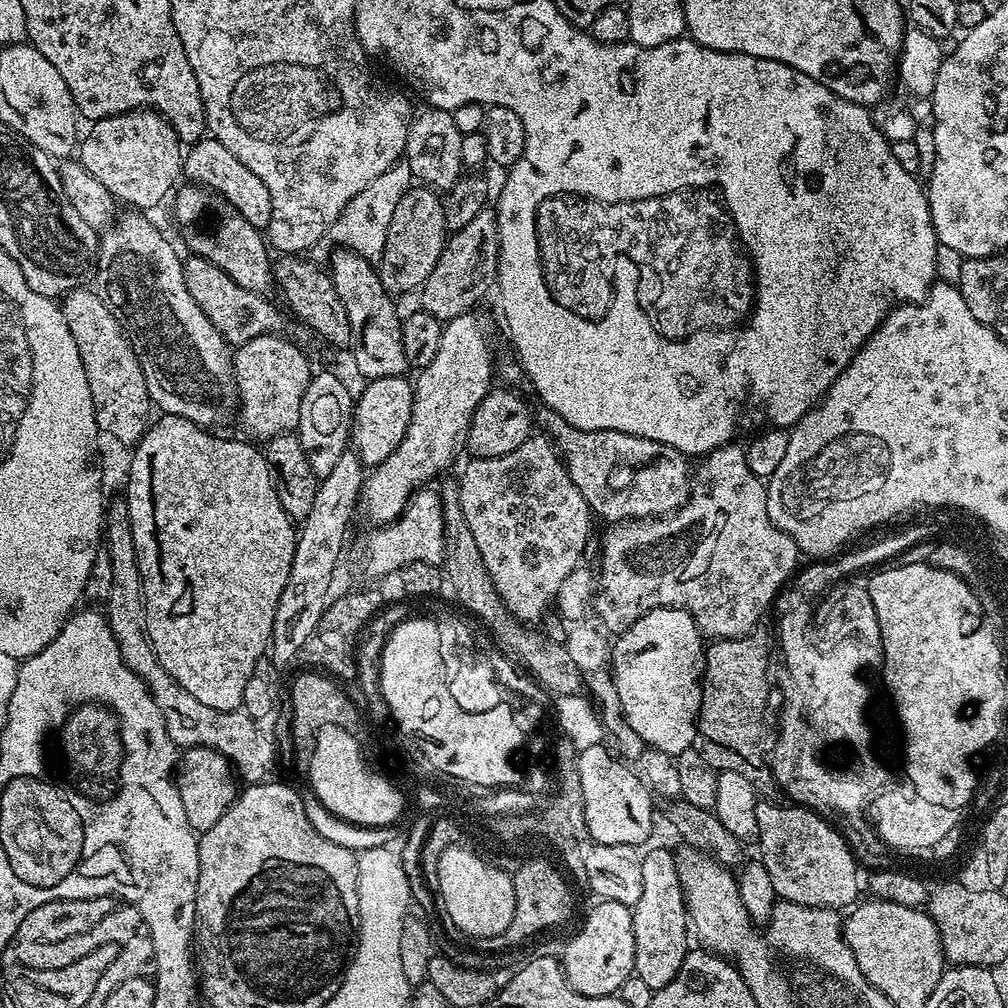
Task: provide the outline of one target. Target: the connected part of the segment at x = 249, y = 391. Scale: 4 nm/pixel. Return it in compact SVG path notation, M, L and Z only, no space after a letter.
M280 334L258 336L239 345L232 352L232 374L238 393L238 416L247 435L269 438L291 433L298 426L298 410L302 410L302 394L312 381L314 368L308 365L304 352Z

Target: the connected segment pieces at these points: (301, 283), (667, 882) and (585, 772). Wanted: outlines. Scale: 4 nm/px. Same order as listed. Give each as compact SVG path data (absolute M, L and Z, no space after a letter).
M284 254L281 255L279 259L277 259L274 264L274 284L275 287L278 289L278 292L280 288L281 294L284 295L285 302L288 303L289 310L292 311L293 314L296 315L297 318L300 319L301 322L304 323L305 326L308 327L310 331L317 332L317 334L320 335L321 338L324 339L326 343L333 344L333 346L336 348L347 349L352 342L352 335L350 334L350 318L346 314L346 306L342 302L342 298L338 298L338 290L334 290L334 282L332 281L331 275L329 275L329 273L325 271L325 269L323 272L323 270L320 269L318 265L311 264L310 261L304 260L308 258L301 258L299 255L296 254Z
M652 848L644 852L642 862L642 898L632 908L632 921L634 922L634 975L643 978L646 986L653 990L666 986L678 974L686 954L690 951L688 936L690 940L690 921L688 918L688 907L684 901L684 891L678 878L678 866L673 849Z
M604 744L579 749L578 775L582 778L587 835L599 844L610 846L643 845L643 840L652 832L653 793L635 767L627 768L606 749Z

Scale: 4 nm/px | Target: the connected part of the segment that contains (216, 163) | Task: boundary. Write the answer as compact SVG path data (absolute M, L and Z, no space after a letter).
M201 138L187 149L186 155L182 160L182 172L185 177L193 184L201 184L203 188L208 188L212 192L218 193L226 202L233 204L242 218L250 222L250 226L261 230L267 229L272 213L272 199L270 190L262 183L262 178L254 174L254 170L242 166L222 142L211 138Z

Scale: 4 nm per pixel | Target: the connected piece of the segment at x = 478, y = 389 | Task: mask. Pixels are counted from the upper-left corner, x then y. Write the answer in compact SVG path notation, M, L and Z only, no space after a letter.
M475 311L463 312L458 318L447 321L442 330L442 342L438 345L438 354L434 354L434 362L430 366L419 369L412 389L412 417L410 426L398 442L394 454L386 458L386 462L375 465L365 475L364 484L360 488L358 499L359 511L364 511L376 526L391 524L404 512L404 507L412 498L412 493L425 487L439 472L444 472L456 460L456 451L463 449L468 442L468 427L474 418L474 410L478 410L478 402L486 398L486 394L494 386L494 361L492 348L488 345L488 332L484 329L484 320L475 316Z

